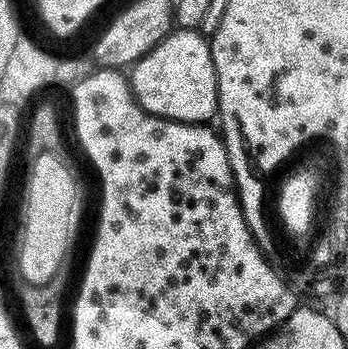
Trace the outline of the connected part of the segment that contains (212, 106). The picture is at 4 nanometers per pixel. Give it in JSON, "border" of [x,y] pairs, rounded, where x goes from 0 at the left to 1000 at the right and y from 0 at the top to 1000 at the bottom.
{"border":[[[506,80],[371,198],[388,292],[443,335],[529,352],[595,352],[626,327],[629,264],[598,109],[555,83]]]}

